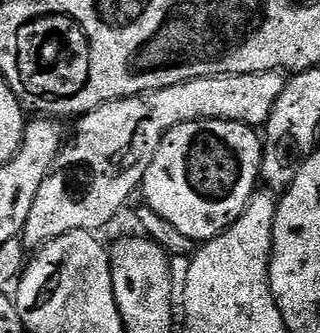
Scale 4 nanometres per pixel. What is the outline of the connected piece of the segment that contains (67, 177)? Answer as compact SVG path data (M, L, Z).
M275 70L254 74L221 74L217 78L187 80L171 88L142 94L139 98L117 98L114 102L95 108L89 114L80 115L75 122L77 127L73 130L73 139L70 142L68 139L62 145L53 171L45 177L43 184L39 184L39 192L35 192L35 204L31 204L27 224L20 233L26 247L40 248L45 243L76 230L96 232L107 221L114 221L117 218L116 214L129 206L132 194L142 189L147 168L151 168L151 160L155 160L155 152L165 133L181 122L218 118L242 122L254 128L264 127L271 116L271 108L275 108L275 100L279 100L283 92L286 81L286 75Z

